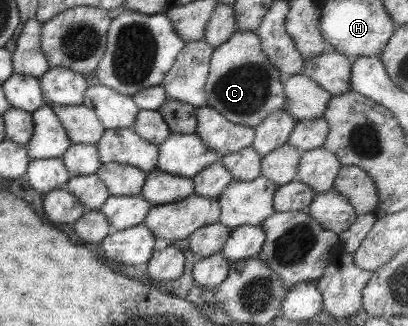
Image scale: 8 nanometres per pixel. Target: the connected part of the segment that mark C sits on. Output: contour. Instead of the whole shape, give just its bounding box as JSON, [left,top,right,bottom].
[204,31,286,126]

